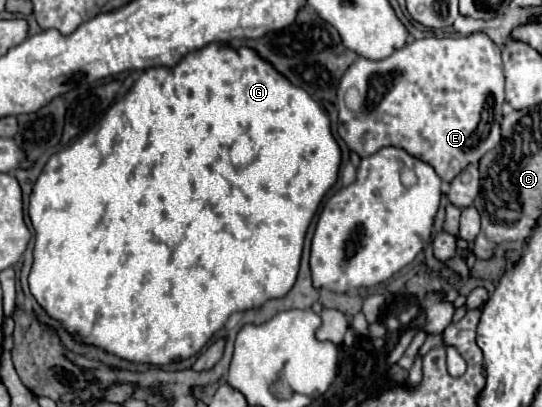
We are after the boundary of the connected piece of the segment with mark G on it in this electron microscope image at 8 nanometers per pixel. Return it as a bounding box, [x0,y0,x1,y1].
[29,44,341,366]

